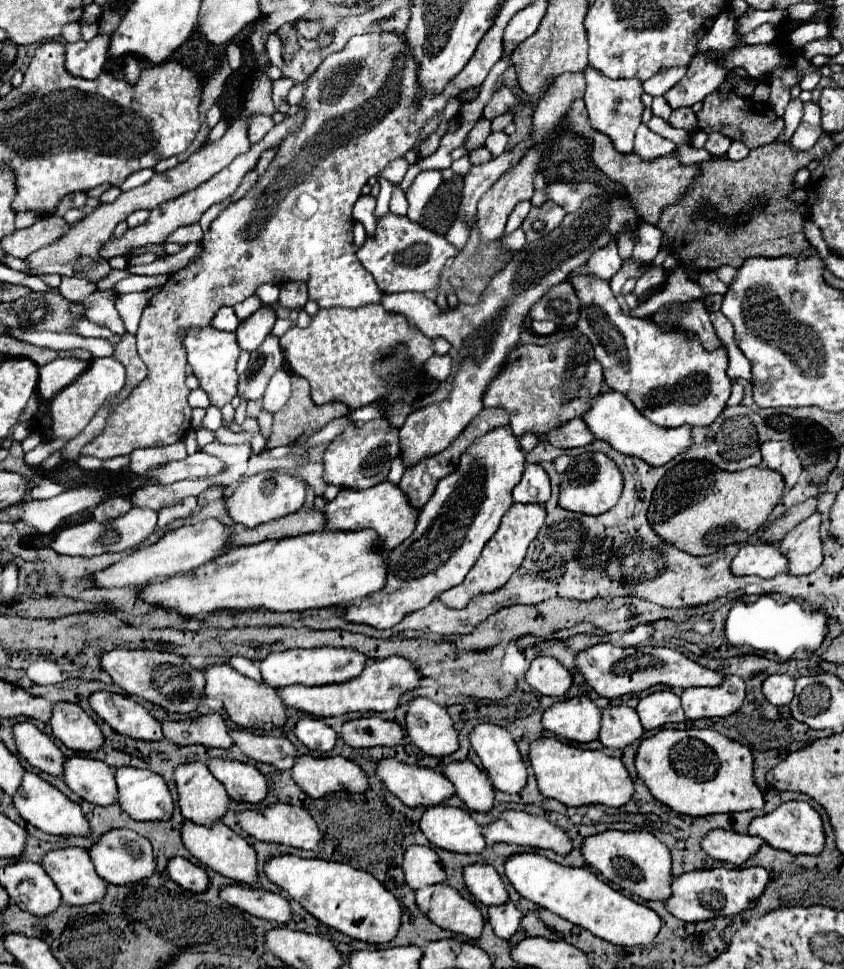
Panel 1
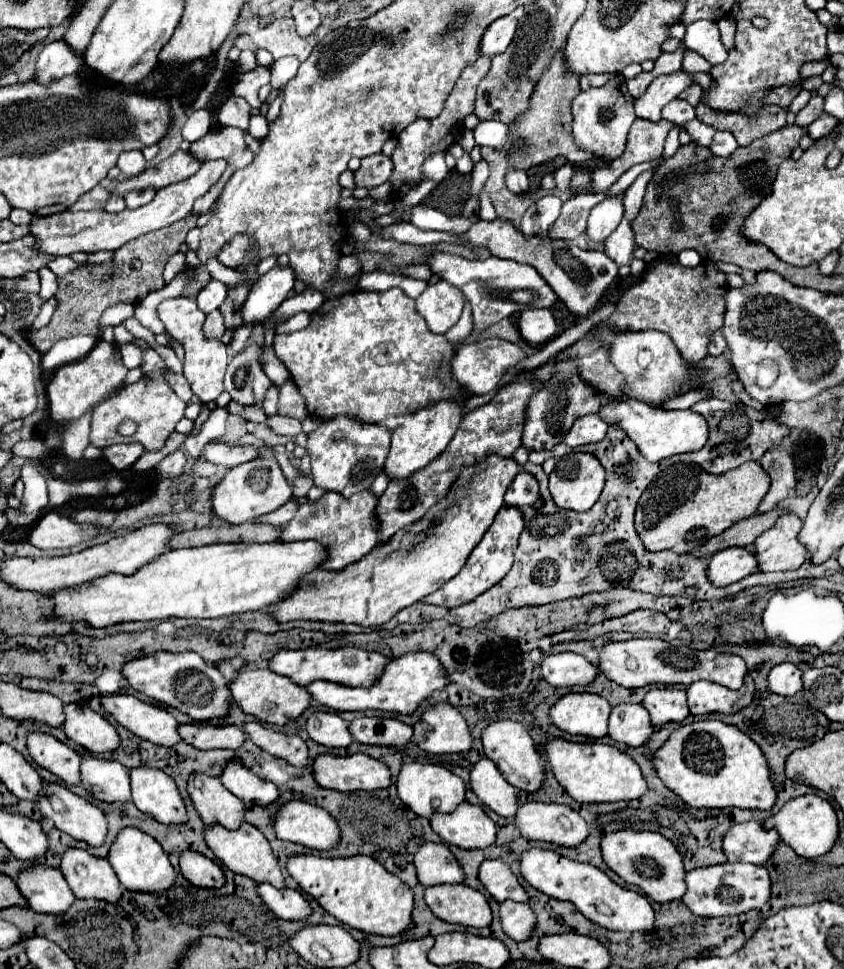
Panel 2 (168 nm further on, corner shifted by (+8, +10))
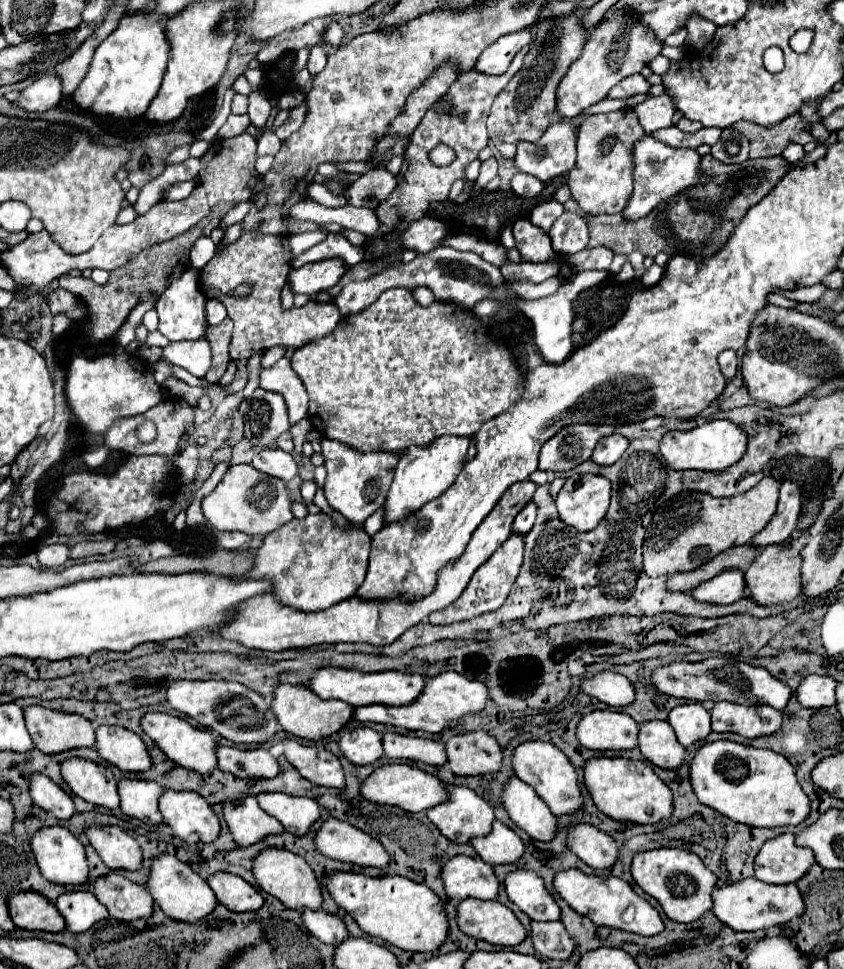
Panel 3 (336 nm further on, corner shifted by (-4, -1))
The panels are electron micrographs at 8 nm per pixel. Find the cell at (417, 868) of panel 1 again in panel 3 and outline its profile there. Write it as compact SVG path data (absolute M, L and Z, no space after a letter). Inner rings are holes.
M455 856L443 866L441 878L445 882L447 896L455 902L465 898L497 900L499 878L495 876L493 866L481 858Z

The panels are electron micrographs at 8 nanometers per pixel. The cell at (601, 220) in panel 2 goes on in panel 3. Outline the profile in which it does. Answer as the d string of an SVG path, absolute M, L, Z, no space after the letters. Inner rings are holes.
M647 132L633 144L633 162L635 162L635 168L633 168L635 190L627 208L623 210L623 214L629 220L643 218L659 202L665 202L675 194L685 192L689 186L709 182L709 176L701 170L701 156L693 148L665 146L665 142L657 142L657 138L653 138L653 134L647 134Z

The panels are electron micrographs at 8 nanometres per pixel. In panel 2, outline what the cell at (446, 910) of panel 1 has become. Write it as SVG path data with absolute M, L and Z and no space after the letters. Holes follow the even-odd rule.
M463 883L425 887L425 903L447 923L465 927L487 927L491 923L487 897Z

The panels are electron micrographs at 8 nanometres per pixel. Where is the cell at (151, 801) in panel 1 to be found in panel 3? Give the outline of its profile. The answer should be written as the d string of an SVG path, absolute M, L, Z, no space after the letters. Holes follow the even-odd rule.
M165 790L159 800L159 810L165 824L171 826L181 840L197 834L201 842L215 842L221 832L221 818L199 794Z

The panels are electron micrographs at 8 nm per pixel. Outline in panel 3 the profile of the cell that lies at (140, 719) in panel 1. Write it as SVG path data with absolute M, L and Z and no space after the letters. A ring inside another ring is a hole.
M145 714L141 720L143 730L149 734L149 738L179 766L187 770L195 770L201 774L207 774L217 768L217 738L209 730L195 728L187 720L181 720L171 714Z

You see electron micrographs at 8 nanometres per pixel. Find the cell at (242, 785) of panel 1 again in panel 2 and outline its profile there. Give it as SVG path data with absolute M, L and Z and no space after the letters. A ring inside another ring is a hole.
M231 759L229 763L225 763L219 781L245 805L267 807L279 797L279 791L273 783L253 775L239 759Z

